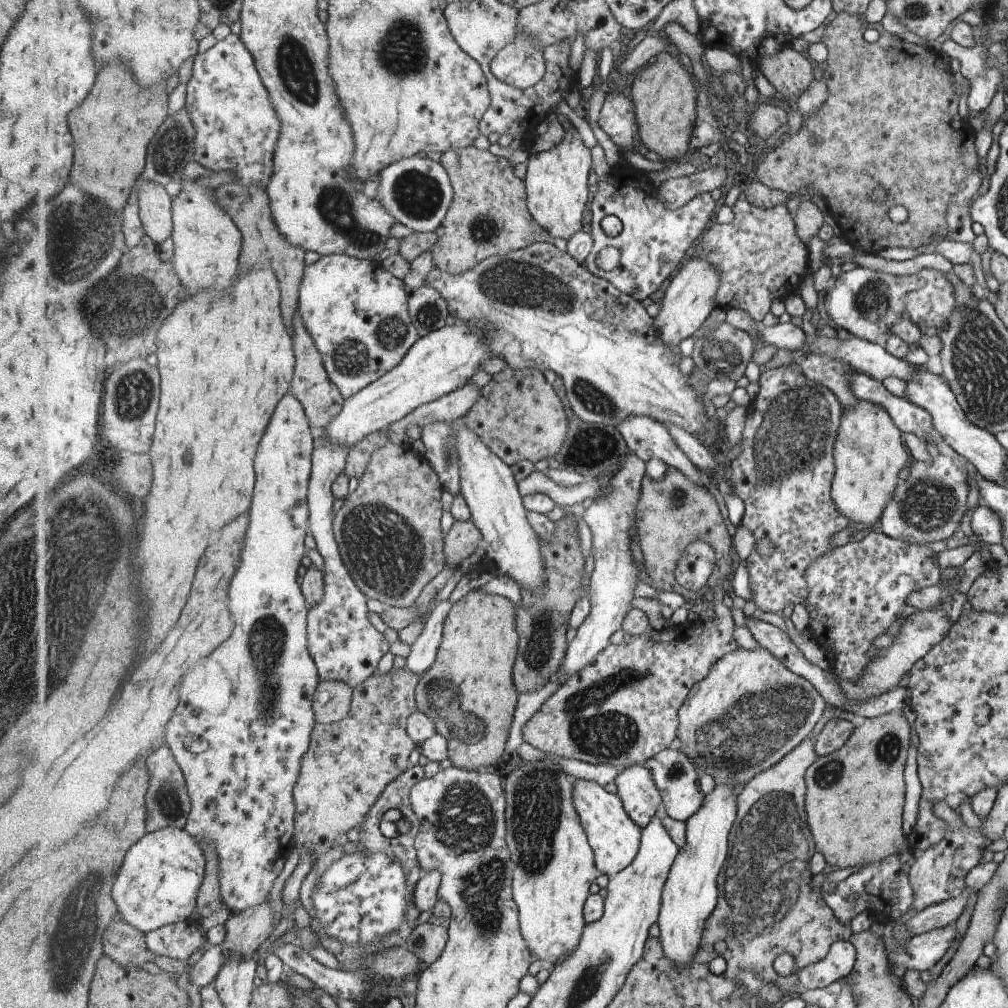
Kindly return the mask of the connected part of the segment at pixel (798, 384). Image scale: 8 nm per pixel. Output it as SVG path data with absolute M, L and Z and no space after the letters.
M797 364L777 369L767 368L759 377L760 391L748 406L746 427L742 438L742 453L727 463L729 475L735 484L735 495L744 502L742 526L749 529L755 540L771 540L775 550L771 556L763 556L753 548L747 557L746 567L750 575L750 588L756 606L764 612L781 612L785 606L803 603L809 595L808 572L813 562L827 556L831 549L831 537L845 530L852 521L837 510L833 502L833 481L836 477L834 449L840 433L844 409L833 390L809 380Z

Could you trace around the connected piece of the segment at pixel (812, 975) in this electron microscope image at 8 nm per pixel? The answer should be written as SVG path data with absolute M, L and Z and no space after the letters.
M850 940L834 942L825 960L798 970L803 988L822 989L849 976L855 968L857 957L856 946Z

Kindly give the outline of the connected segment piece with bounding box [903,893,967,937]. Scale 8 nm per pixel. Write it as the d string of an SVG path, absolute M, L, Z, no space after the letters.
M962 893L960 896L947 901L929 905L915 914L913 918L909 918L907 922L903 922L903 926L914 937L954 923L967 905L966 895L967 893Z

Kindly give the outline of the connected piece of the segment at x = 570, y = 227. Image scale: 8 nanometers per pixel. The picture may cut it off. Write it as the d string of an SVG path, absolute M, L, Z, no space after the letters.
M576 128L567 131L551 150L530 154L524 178L528 190L529 212L554 238L569 240L581 231L583 214L589 204L591 150L583 144Z

